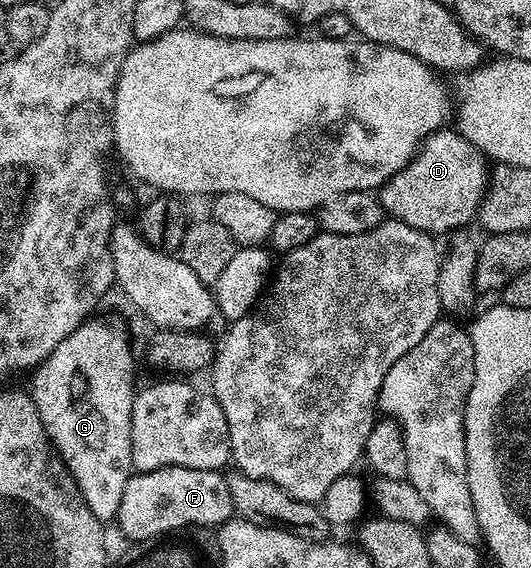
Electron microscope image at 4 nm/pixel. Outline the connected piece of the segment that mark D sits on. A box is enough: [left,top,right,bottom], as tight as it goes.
[376,128,488,235]

